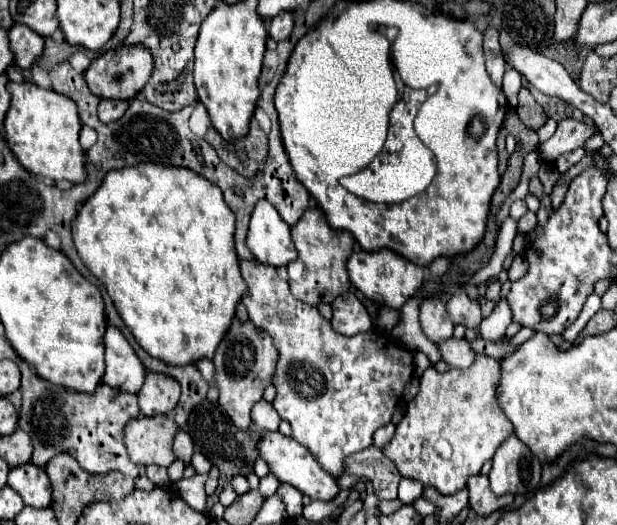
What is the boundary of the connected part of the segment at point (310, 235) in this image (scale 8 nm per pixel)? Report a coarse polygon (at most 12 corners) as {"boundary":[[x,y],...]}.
{"boundary":[[307,209],[291,227],[291,293],[333,303],[351,287],[355,239]]}

